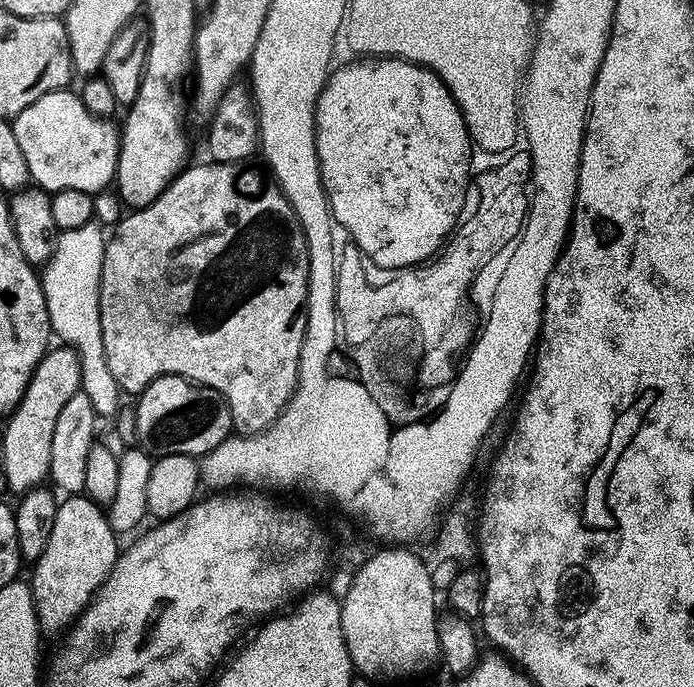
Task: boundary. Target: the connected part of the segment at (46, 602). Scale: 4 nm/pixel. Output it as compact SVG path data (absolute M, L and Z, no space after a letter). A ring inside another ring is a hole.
M72 494L57 503L50 542L46 542L46 550L31 565L32 601L45 633L67 633L79 620L116 564L116 540L117 533L113 532L105 509L87 495Z

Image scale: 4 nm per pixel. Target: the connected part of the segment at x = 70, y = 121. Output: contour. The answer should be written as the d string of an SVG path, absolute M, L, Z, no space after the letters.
M72 90L42 94L38 102L26 106L26 110L11 121L22 158L26 158L31 183L49 194L62 190L95 194L105 191L115 181L120 132L112 123L111 119L99 120L90 114L79 95Z

